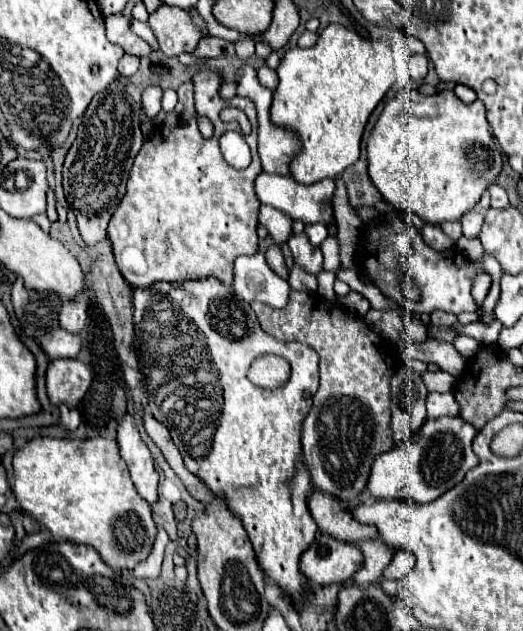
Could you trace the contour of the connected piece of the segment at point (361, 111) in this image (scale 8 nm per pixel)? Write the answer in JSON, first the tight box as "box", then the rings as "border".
{"box":[270,25,394,183],"border":[[[328,25],[314,47],[310,49],[290,49],[276,69],[280,83],[274,91],[274,101],[270,109],[272,123],[282,129],[290,129],[298,135],[302,149],[296,159],[290,161],[290,175],[302,183],[318,183],[324,179],[336,179],[344,169],[352,167],[360,157],[360,139],[366,121],[374,107],[382,101],[388,89],[394,85],[394,53],[386,41],[362,39],[356,31],[344,29],[342,25]]]}

